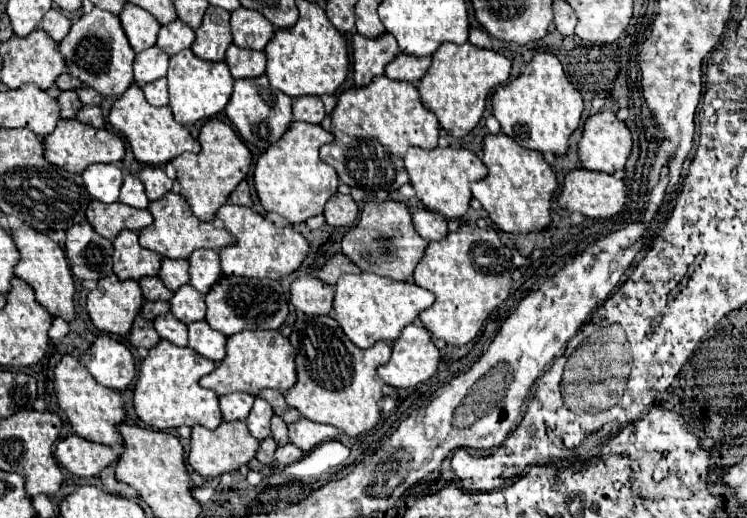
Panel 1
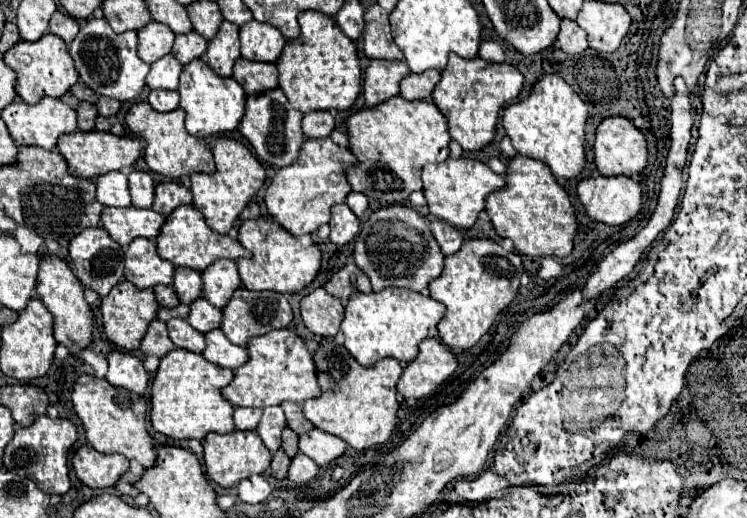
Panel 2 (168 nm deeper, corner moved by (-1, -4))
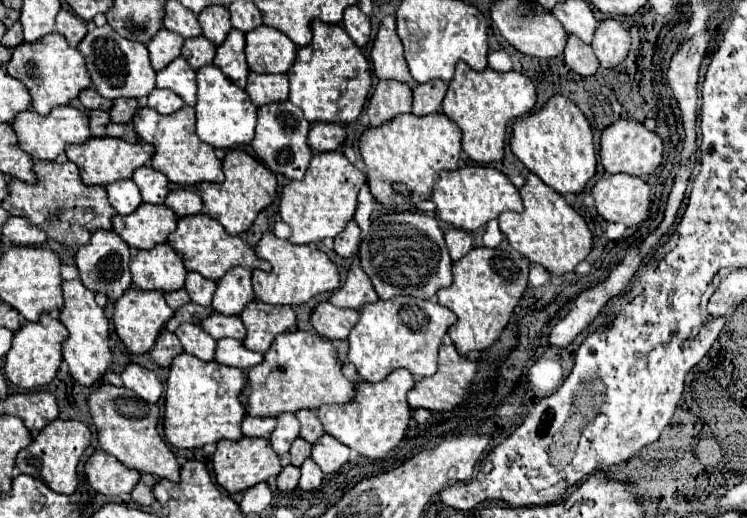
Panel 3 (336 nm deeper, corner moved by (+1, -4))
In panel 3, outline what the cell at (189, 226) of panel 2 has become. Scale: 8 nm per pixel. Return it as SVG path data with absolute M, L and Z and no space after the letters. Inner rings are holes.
M193 215L193 217L181 217L177 221L177 229L169 235L169 245L185 257L185 267L189 271L197 271L207 279L219 281L229 269L233 267L251 267L251 269L261 269L269 271L271 265L255 255L255 251L241 239L229 235L219 221L215 221L209 215Z

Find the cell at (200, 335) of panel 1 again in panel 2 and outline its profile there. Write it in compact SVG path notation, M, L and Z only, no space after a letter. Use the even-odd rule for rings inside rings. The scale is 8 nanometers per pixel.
M211 329L205 335L203 357L219 367L237 369L239 365L243 365L247 361L247 349L231 345L231 341L227 341L227 337L223 337L221 329Z

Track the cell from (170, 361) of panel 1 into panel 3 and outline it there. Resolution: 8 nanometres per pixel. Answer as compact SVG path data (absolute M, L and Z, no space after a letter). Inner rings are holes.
M189 353L173 359L167 391L165 391L165 437L173 447L199 449L207 443L221 439L241 439L241 421L245 407L241 403L241 391L247 387L247 373L221 363L207 363Z

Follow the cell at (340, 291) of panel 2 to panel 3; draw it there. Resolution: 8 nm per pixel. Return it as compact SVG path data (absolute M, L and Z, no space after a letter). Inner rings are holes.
M353 265L349 269L347 281L343 287L331 293L329 301L335 307L349 307L349 309L361 309L361 305L377 301L377 293L371 285L371 279L365 275L365 271L359 265Z

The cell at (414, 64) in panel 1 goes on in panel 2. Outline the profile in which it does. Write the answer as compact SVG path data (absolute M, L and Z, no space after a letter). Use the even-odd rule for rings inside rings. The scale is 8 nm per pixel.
M429 69L429 73L409 73L409 77L403 77L401 97L409 101L431 99L431 91L439 79L441 79L441 73L437 69Z

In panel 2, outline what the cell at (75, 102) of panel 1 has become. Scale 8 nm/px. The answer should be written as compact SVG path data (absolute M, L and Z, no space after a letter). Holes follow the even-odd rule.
M81 101L77 105L77 125L81 131L91 131L95 125L95 117L97 117L97 107L93 103Z

